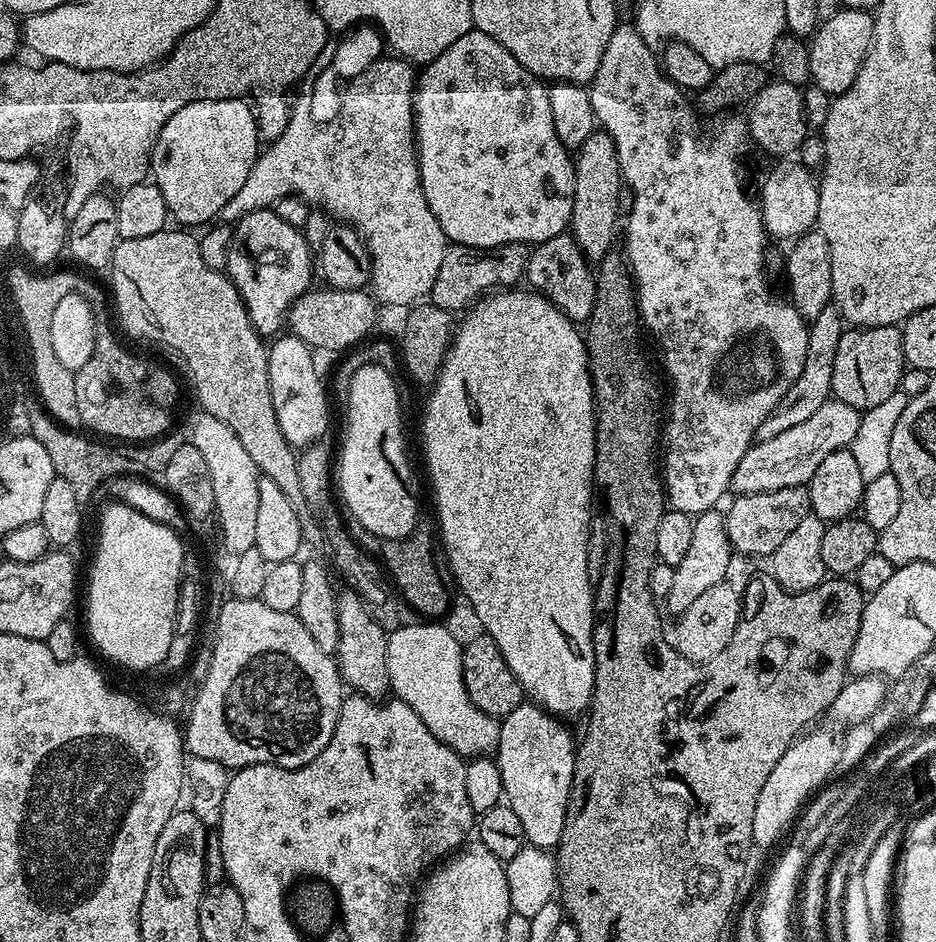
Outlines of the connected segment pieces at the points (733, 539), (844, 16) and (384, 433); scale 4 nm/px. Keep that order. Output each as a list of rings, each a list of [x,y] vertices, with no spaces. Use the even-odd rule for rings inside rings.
[[[805,485],[786,486],[786,490],[770,490],[762,494],[746,494],[736,496],[733,504],[726,508],[724,525],[728,531],[728,540],[732,543],[733,553],[744,556],[771,557],[778,550],[778,546],[797,528],[798,522],[812,512],[812,503],[808,497],[808,489]]]
[[[841,7],[840,12],[834,14],[834,18],[819,21],[808,44],[811,83],[822,86],[822,90],[826,90],[826,94],[833,98],[850,90],[872,45],[875,25],[873,13],[863,8]]]
[[[378,365],[362,366],[349,382],[349,394],[346,401],[348,407],[348,425],[344,428],[344,445],[340,448],[340,458],[338,454],[338,463],[334,468],[334,476],[338,481],[340,479],[340,496],[344,499],[344,508],[350,514],[354,514],[354,518],[358,518],[358,522],[362,522],[362,526],[366,526],[366,530],[370,530],[370,534],[381,536],[387,540],[405,540],[407,536],[411,536],[418,527],[416,519],[420,516],[420,500],[416,497],[416,476],[412,473],[412,464],[408,461],[408,448],[404,445],[404,416],[400,413],[400,392],[396,389],[397,377],[391,372],[387,372]]]

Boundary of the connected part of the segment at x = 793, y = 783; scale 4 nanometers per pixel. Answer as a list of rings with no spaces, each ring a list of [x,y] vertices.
[[[811,732],[797,738],[792,743],[792,751],[787,750],[786,754],[782,754],[782,758],[778,758],[774,770],[770,770],[770,778],[766,778],[762,794],[757,795],[752,827],[752,843],[757,849],[768,848],[780,839],[785,839],[786,833],[800,816],[808,795],[811,792],[819,793],[829,783],[836,763],[841,763],[841,741],[836,741],[828,732]]]

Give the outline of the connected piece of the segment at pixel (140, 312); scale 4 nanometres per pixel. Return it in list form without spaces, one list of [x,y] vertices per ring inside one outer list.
[[[161,230],[154,234],[146,234],[146,238],[126,238],[116,244],[112,262],[108,267],[110,274],[110,282],[112,284],[112,302],[114,305],[114,316],[120,319],[120,324],[132,336],[137,336],[140,340],[153,340],[156,344],[161,344],[164,348],[169,348],[172,352],[178,353],[179,359],[185,360],[189,366],[188,376],[192,380],[192,388],[196,391],[196,400],[201,404],[203,411],[207,415],[218,418],[218,422],[226,422],[226,426],[230,426],[230,430],[234,430],[234,434],[238,434],[238,442],[242,442],[242,446],[246,449],[246,454],[250,454],[250,458],[254,458],[254,466],[259,470],[263,477],[278,482],[278,487],[282,490],[282,494],[286,494],[286,498],[290,498],[290,502],[298,510],[305,507],[302,494],[301,483],[298,478],[298,466],[296,465],[297,449],[292,447],[290,442],[286,442],[286,438],[282,434],[282,430],[278,426],[278,414],[274,414],[274,398],[270,398],[270,374],[268,373],[268,344],[265,337],[257,332],[256,327],[252,325],[250,314],[244,305],[244,299],[240,296],[240,291],[234,286],[234,282],[230,277],[219,268],[211,268],[206,266],[206,258],[202,258],[200,253],[200,240],[192,237],[188,230],[176,230],[180,232],[168,232],[169,230]]]

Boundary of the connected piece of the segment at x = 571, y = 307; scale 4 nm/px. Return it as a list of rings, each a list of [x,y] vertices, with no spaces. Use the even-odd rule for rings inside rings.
[[[571,234],[555,236],[546,242],[535,245],[528,257],[526,284],[558,306],[572,323],[580,326],[592,317],[596,301],[596,278],[593,265],[582,254],[578,242]]]

